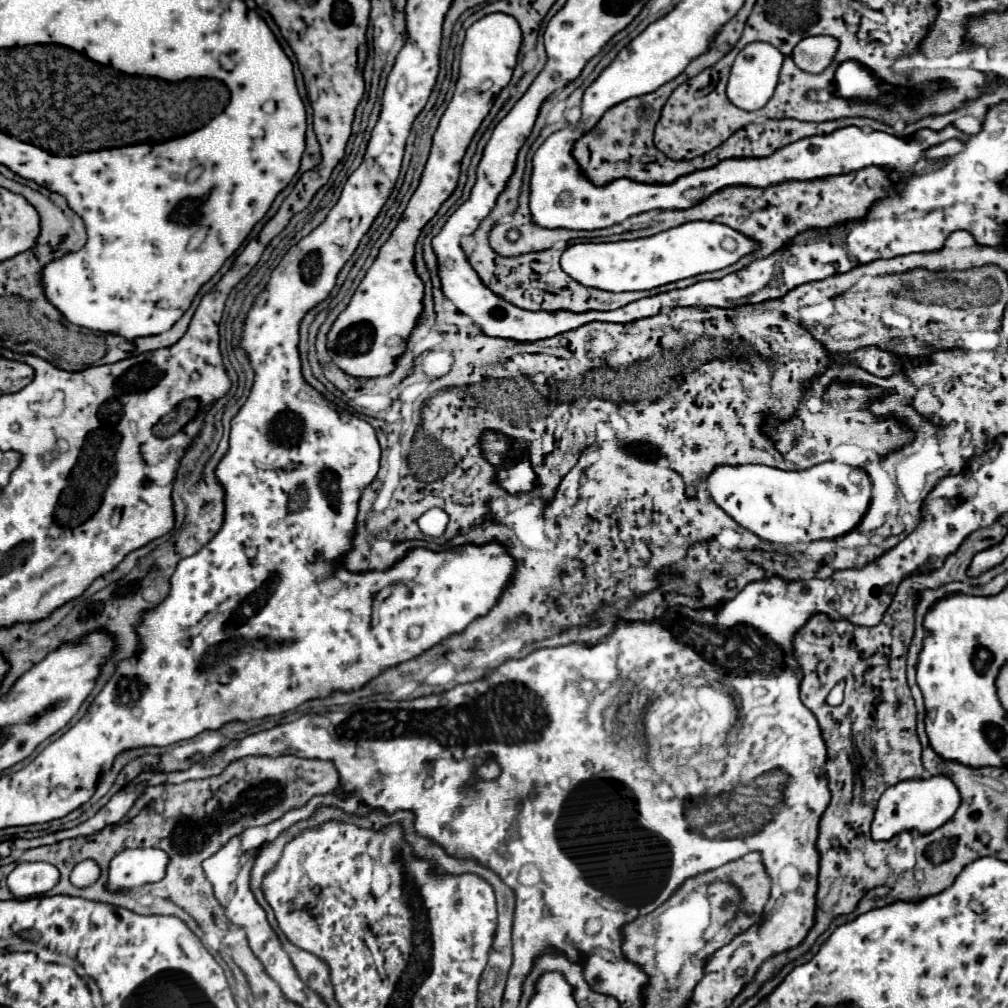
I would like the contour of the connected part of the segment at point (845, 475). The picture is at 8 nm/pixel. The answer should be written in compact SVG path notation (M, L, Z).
M822 462L806 470L780 470L762 464L716 466L702 476L712 500L742 528L762 540L798 544L848 534L866 514L872 498L870 476L862 468Z

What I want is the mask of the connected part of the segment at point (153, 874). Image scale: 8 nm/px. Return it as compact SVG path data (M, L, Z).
M160 848L126 849L110 862L106 890L120 894L144 884L160 882L166 876L168 862L170 856Z

